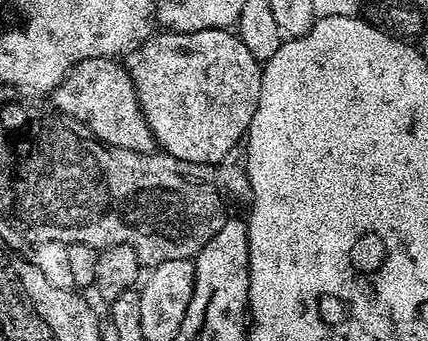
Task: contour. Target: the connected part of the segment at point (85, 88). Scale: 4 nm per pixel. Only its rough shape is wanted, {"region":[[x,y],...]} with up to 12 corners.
{"region":[[90,57],[50,92],[105,147],[151,151],[123,62]]}

